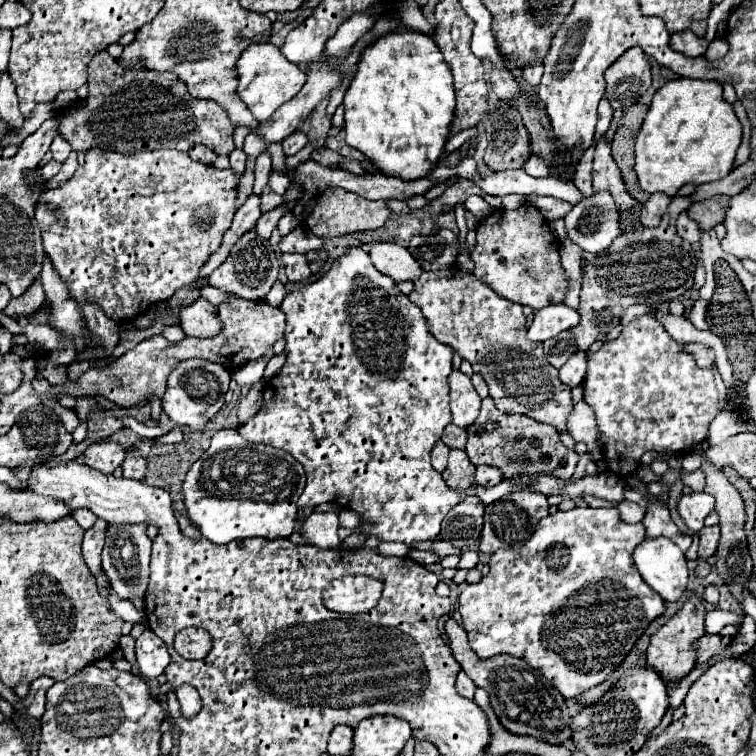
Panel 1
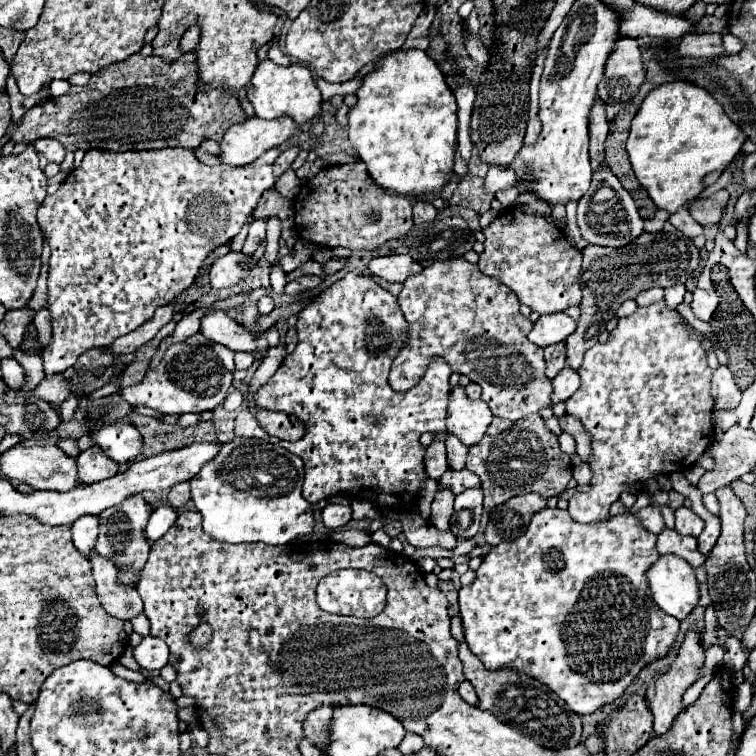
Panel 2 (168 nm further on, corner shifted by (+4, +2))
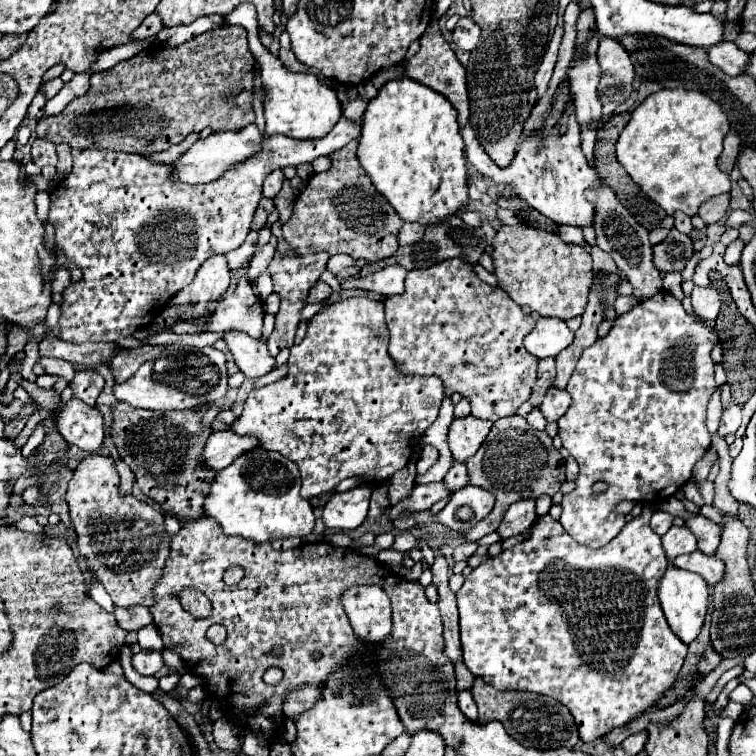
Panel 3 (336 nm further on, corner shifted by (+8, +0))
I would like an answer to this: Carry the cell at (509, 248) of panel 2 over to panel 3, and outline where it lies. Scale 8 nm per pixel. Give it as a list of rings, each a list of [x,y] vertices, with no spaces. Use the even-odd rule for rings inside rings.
[[[502,225],[492,241],[494,275],[518,305],[526,305],[542,317],[570,319],[582,315],[588,303],[592,283],[590,253],[572,243],[564,243],[558,233],[550,233],[528,225]]]

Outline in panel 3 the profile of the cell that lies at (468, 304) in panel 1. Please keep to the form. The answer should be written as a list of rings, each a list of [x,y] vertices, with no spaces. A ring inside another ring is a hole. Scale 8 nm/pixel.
[[[450,259],[428,269],[412,269],[406,275],[406,291],[386,301],[386,323],[390,329],[390,357],[400,373],[438,375],[444,381],[444,395],[460,393],[470,399],[472,415],[488,421],[510,417],[530,399],[536,381],[538,359],[522,345],[526,333],[534,329],[534,319],[524,315],[520,305],[502,287],[484,283],[464,259]]]

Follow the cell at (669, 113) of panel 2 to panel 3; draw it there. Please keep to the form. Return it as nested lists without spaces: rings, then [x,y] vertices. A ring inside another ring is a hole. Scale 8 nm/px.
[[[662,89],[646,97],[634,109],[628,125],[624,127],[616,143],[616,155],[628,175],[634,179],[634,183],[638,183],[640,189],[668,215],[682,211],[692,217],[696,215],[698,207],[710,197],[730,193],[730,177],[718,169],[718,157],[722,153],[722,143],[728,131],[730,125],[726,115],[722,113],[720,105],[716,105],[710,97],[686,89]]]

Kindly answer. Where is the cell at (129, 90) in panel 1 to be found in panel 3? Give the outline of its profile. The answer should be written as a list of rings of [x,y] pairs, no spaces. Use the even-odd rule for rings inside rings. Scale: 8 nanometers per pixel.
[[[222,25],[210,29],[178,47],[148,47],[128,61],[120,61],[112,69],[94,73],[86,95],[76,97],[70,105],[52,117],[38,119],[36,137],[66,143],[70,149],[112,149],[124,153],[152,155],[178,145],[190,133],[200,133],[204,127],[212,131],[240,129],[254,121],[252,87],[254,87],[254,57],[248,51],[246,29],[240,25]]]

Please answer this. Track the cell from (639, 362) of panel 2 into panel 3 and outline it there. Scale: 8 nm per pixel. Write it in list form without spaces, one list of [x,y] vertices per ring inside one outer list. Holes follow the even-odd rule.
[[[660,291],[660,293],[656,293],[654,297],[644,299],[644,301],[640,301],[638,305],[634,305],[628,313],[616,317],[616,321],[614,321],[610,333],[608,333],[606,337],[598,339],[592,347],[584,349],[584,353],[582,353],[582,357],[580,357],[580,361],[578,361],[578,365],[576,365],[576,369],[574,369],[570,381],[568,381],[568,387],[566,387],[566,391],[572,395],[572,405],[570,405],[570,409],[566,411],[566,415],[560,417],[560,423],[558,423],[558,425],[560,425],[560,427],[558,427],[558,433],[560,433],[562,445],[570,451],[570,455],[572,455],[572,457],[578,461],[578,465],[580,465],[580,475],[578,475],[578,479],[576,479],[576,489],[574,489],[572,493],[564,495],[564,499],[562,499],[562,503],[560,503],[560,505],[562,505],[560,523],[562,523],[562,527],[572,535],[572,539],[574,539],[576,543],[586,545],[586,547],[592,547],[592,549],[606,545],[606,543],[612,541],[612,539],[618,535],[618,531],[624,527],[624,515],[618,515],[618,513],[614,511],[616,503],[620,503],[620,501],[624,501],[624,499],[660,503],[660,501],[668,499],[670,495],[674,495],[686,481],[690,481],[690,477],[692,477],[692,467],[696,465],[698,459],[704,457],[704,453],[706,453],[708,447],[710,447],[710,433],[708,433],[708,429],[706,429],[706,405],[708,405],[708,399],[710,399],[710,395],[712,395],[712,391],[714,391],[714,361],[712,361],[712,357],[710,357],[710,351],[712,351],[714,343],[716,343],[716,341],[714,341],[714,337],[712,337],[712,333],[710,333],[708,327],[700,325],[694,317],[690,317],[690,315],[684,311],[682,303],[680,303],[678,299],[672,297],[672,293]],[[596,481],[608,483],[606,493],[600,493],[600,495],[594,495],[594,493],[592,493],[592,485],[594,485]]]

